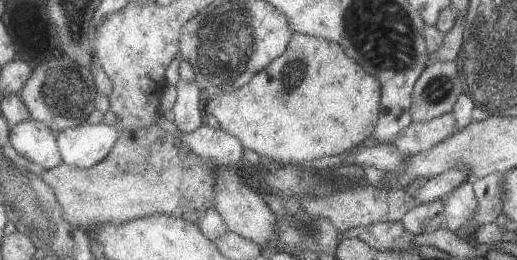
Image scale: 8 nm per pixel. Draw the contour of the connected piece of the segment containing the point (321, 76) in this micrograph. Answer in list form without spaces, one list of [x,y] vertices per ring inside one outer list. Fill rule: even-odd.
[[[296,32],[289,50],[280,59],[244,87],[209,97],[207,109],[208,114],[219,119],[222,128],[244,142],[246,149],[256,151],[261,157],[300,165],[321,157],[346,154],[374,135],[381,113],[381,82],[346,55],[345,48],[338,43]]]

